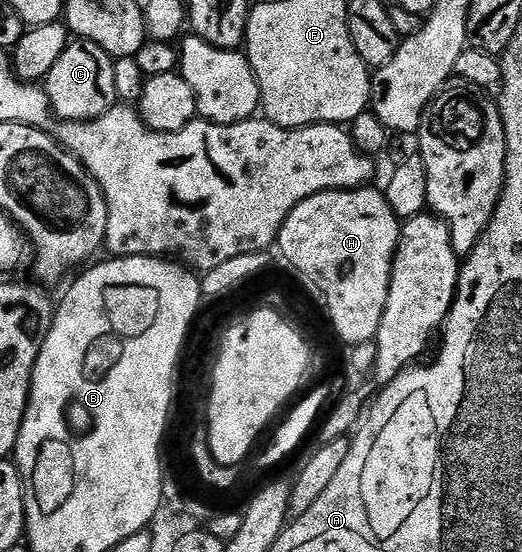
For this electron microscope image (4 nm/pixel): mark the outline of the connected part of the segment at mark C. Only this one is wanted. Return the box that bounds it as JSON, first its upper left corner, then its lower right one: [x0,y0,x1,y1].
[43,39,118,123]

